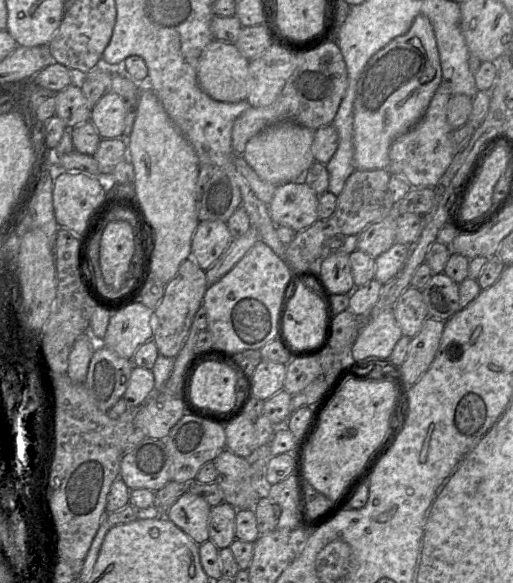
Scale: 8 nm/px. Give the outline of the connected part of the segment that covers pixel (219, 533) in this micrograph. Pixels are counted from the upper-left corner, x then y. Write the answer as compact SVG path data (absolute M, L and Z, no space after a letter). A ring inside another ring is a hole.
M227 502L211 508L209 515L209 540L218 549L230 547L235 537L237 510Z

